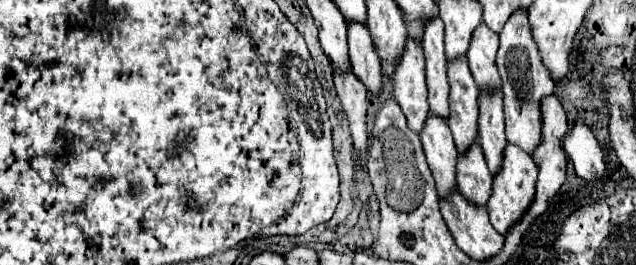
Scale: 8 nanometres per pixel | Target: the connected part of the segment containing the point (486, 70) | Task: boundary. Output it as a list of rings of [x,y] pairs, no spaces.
[[[482,22],[470,40],[470,48],[466,52],[470,72],[480,86],[480,90],[500,88],[500,74],[496,68],[496,50],[498,50],[498,34],[486,28]]]

